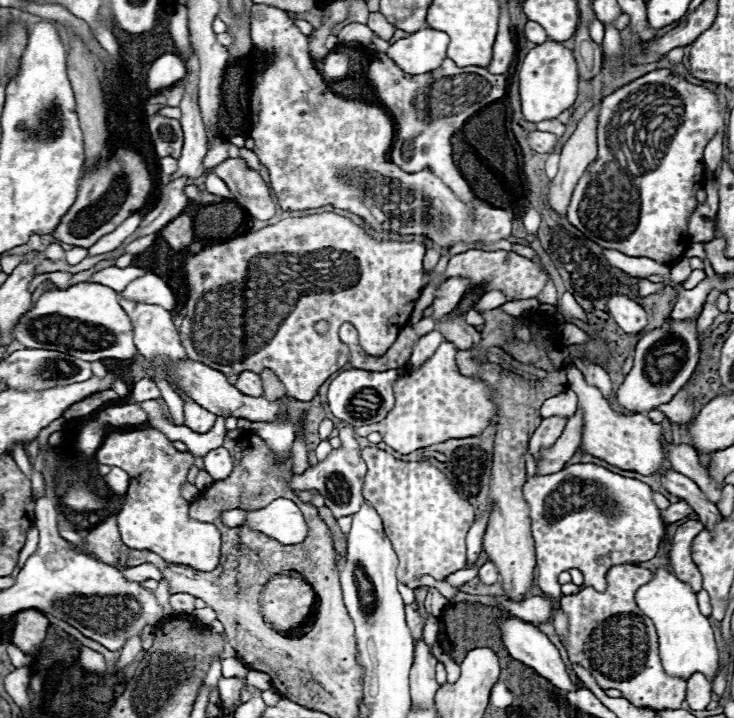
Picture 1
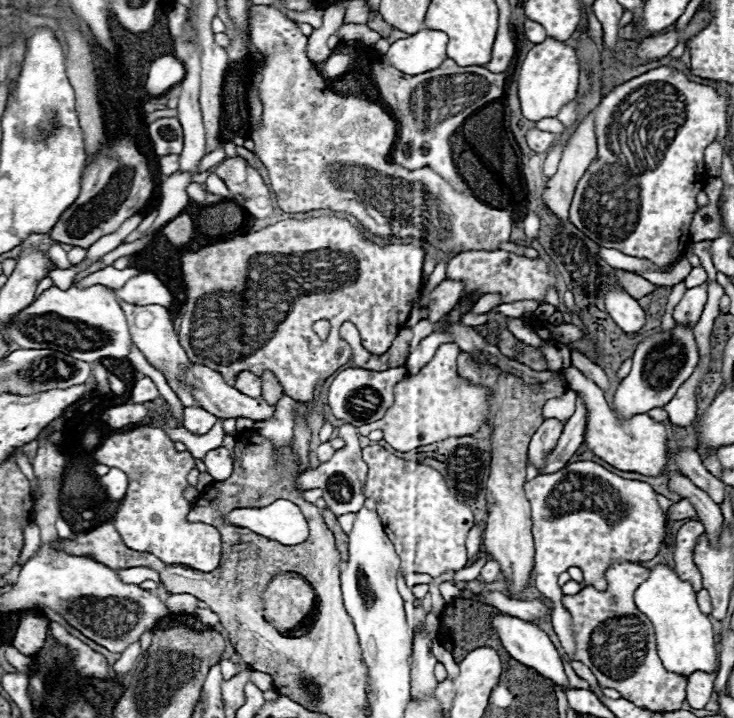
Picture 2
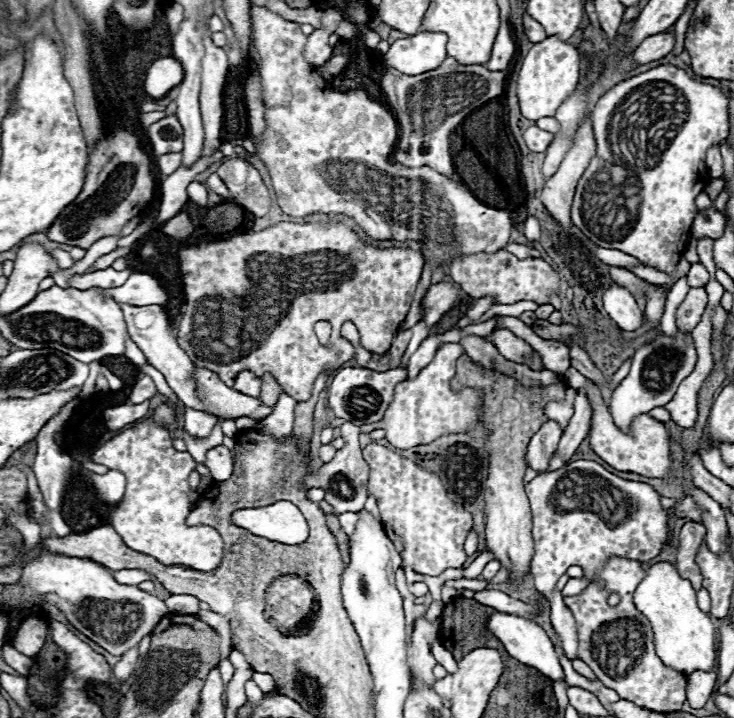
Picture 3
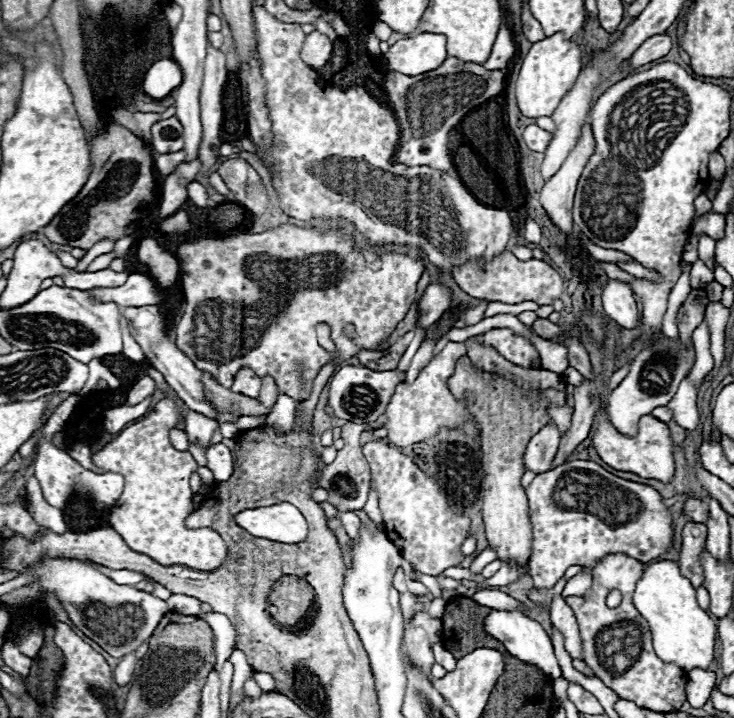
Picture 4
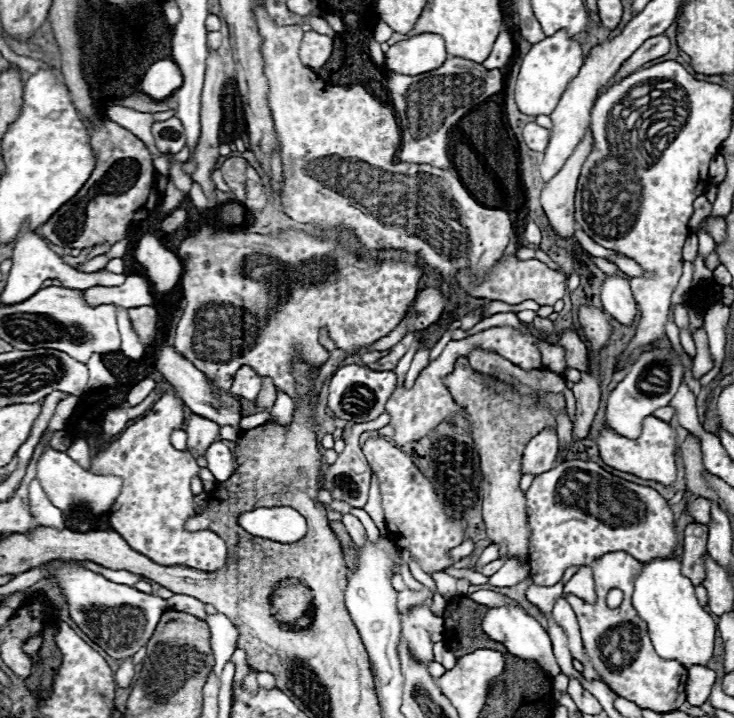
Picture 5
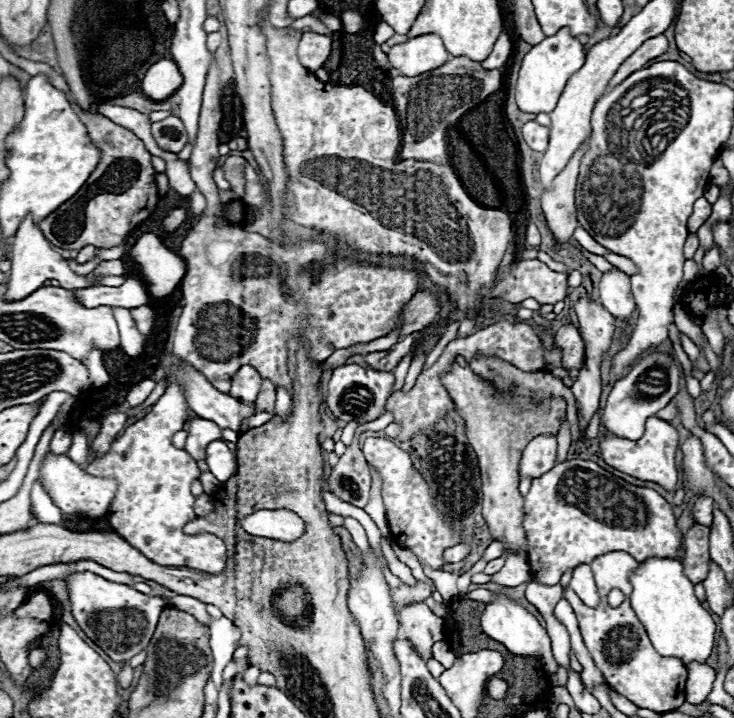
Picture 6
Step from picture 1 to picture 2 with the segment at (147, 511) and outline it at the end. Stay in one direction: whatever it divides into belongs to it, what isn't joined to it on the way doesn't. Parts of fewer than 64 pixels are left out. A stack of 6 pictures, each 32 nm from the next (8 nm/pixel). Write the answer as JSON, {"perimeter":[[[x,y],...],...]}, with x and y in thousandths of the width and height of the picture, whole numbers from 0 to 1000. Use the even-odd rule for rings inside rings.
{"perimeter":[[[193,588],[169,602],[153,604],[125,630],[125,638],[134,646],[144,646],[147,652],[166,655],[174,663],[172,691],[163,699],[158,716],[153,719],[155,733],[174,763],[188,766],[188,769],[204,769],[213,777],[218,777],[223,786],[251,786],[272,797],[289,797],[297,791],[300,777],[302,777],[302,752],[300,752],[297,738],[281,738],[283,733],[259,733],[253,724],[262,708],[262,699],[251,694],[251,682],[256,680],[253,663],[264,652],[267,641],[259,632],[243,630],[237,624],[237,616],[229,610],[229,604],[218,593],[213,593],[210,588]]]}

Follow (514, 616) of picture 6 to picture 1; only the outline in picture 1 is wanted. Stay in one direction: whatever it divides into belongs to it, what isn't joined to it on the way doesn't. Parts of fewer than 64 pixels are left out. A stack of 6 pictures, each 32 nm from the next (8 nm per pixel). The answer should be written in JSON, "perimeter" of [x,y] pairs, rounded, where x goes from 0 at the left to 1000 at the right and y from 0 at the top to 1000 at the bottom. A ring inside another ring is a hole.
{"perimeter":[[[678,861],[678,875],[684,880],[684,891],[687,891],[687,900],[692,903],[695,914],[722,930],[728,930],[736,942],[741,942],[744,947],[749,947],[763,964],[779,964],[785,961],[787,955],[782,955],[771,939],[771,925],[766,922],[763,911],[760,911],[760,903],[747,891],[747,886],[741,880],[733,877],[733,872],[722,869],[722,866],[714,866],[714,864],[706,864],[706,861]]]}

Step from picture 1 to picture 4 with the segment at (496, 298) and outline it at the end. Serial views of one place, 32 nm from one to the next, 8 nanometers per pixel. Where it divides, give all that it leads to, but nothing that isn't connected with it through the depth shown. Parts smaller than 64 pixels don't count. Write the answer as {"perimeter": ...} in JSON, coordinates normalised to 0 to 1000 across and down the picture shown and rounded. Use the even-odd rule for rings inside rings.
{"perimeter":[[[657,418],[649,429],[638,432],[638,435],[632,437],[632,448],[635,448],[635,454],[646,454],[646,451],[651,451],[651,448],[657,446],[657,437],[659,437],[662,426],[665,426],[665,418]]]}

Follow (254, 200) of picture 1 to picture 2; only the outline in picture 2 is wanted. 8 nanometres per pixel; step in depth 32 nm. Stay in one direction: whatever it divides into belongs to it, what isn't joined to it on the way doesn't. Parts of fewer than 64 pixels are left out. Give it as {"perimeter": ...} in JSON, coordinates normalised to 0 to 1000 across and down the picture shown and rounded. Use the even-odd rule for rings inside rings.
{"perimeter":[[[311,220],[297,234],[294,242],[308,253],[316,267],[316,279],[335,290],[346,304],[362,304],[371,295],[368,267],[351,242],[332,220]]]}

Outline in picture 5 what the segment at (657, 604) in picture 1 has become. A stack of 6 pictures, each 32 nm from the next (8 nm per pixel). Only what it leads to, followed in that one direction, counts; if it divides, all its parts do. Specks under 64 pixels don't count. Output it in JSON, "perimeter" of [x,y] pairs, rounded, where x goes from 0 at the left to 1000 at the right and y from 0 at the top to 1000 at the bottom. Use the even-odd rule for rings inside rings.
{"perimeter":[[[891,777],[877,783],[872,799],[864,805],[861,844],[869,858],[880,866],[886,891],[894,908],[907,919],[926,919],[935,930],[943,925],[962,928],[970,916],[975,869],[970,858],[951,841],[946,827],[946,813],[929,802],[924,780]]]}

